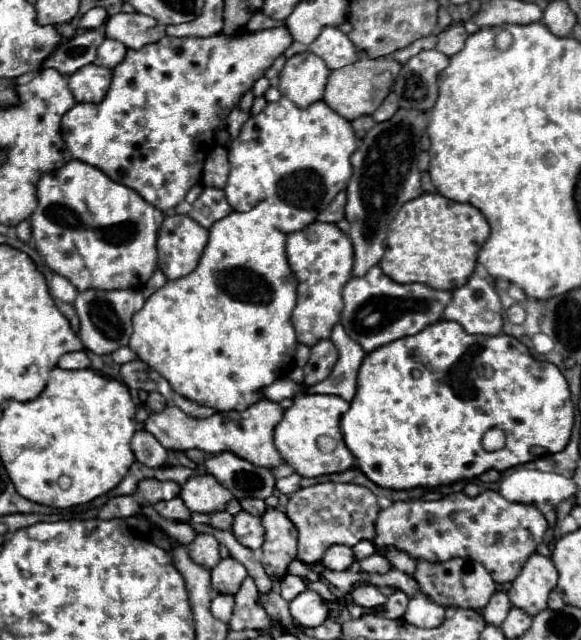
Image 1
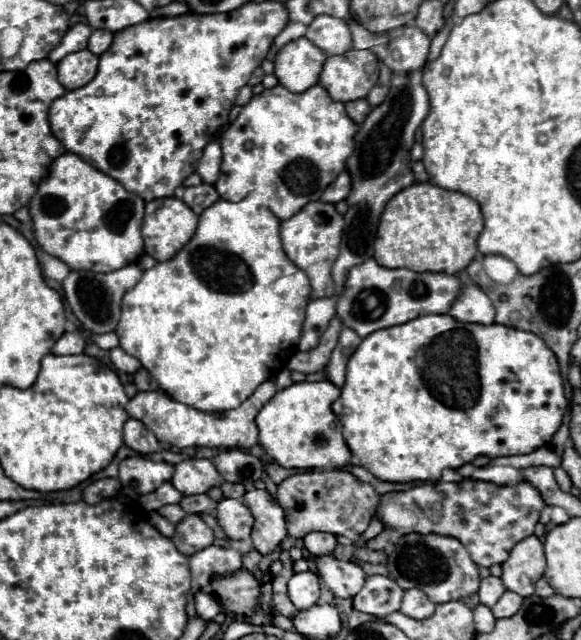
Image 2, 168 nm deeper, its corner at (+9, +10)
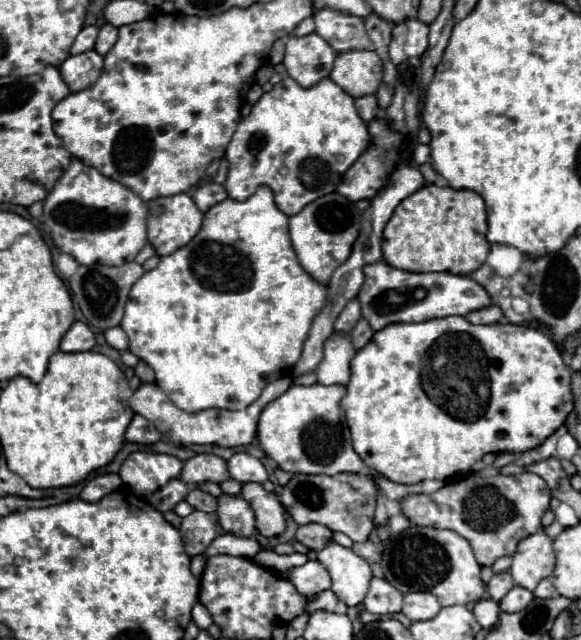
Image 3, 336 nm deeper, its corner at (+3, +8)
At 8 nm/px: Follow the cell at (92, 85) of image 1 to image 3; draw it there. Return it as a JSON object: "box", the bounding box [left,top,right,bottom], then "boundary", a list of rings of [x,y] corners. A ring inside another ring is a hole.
{"box":[60,50,102,92],"boundary":[[[88,50],[76,56],[70,56],[60,66],[60,74],[68,84],[70,92],[80,92],[92,86],[102,72],[102,56],[96,50]]]}

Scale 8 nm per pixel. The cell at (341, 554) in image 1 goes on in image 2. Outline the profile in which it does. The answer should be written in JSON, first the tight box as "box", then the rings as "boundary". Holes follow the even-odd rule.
{"box":[304,532,336,556],"boundary":[[[310,532],[304,536],[304,546],[312,556],[328,556],[336,550],[336,536],[326,532]]]}

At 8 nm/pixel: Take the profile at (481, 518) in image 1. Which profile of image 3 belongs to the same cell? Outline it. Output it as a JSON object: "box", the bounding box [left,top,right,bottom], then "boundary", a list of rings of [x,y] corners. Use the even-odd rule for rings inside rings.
{"box":[402,474,550,566],"boundary":[[[472,474],[456,484],[446,484],[432,494],[404,498],[402,510],[414,524],[458,532],[470,542],[478,564],[492,566],[500,556],[512,556],[522,538],[542,530],[540,518],[548,510],[548,502],[550,488],[538,474]]]}

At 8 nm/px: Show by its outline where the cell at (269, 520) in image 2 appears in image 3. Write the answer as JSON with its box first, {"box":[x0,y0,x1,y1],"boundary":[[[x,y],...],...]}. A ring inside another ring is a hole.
{"box":[240,482,286,536],"boundary":[[[248,482],[242,486],[240,496],[252,506],[256,514],[256,528],[264,536],[278,536],[286,528],[284,508],[274,492],[266,492],[262,484]]]}

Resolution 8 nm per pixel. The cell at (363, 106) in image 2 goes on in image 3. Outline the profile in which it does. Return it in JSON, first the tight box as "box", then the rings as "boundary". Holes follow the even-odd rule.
{"box":[356,94,380,122],"boundary":[[[368,94],[368,96],[360,96],[356,100],[356,110],[360,114],[360,118],[364,122],[370,122],[374,120],[378,114],[380,114],[380,108],[378,108],[378,100],[374,94]]]}

